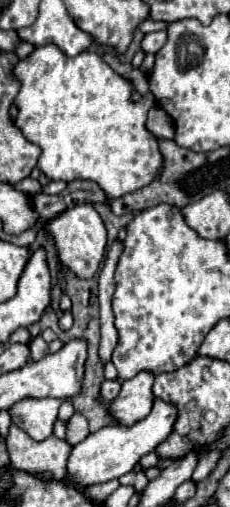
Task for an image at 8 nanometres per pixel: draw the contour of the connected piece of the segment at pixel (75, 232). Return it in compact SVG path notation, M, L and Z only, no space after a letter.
M75 204L73 208L67 208L65 212L57 214L55 218L45 220L41 228L53 238L59 262L65 268L69 268L77 278L83 278L83 280L89 280L95 276L95 272L99 270L99 264L105 256L107 232L105 232L101 216L95 212L95 208L91 204Z

